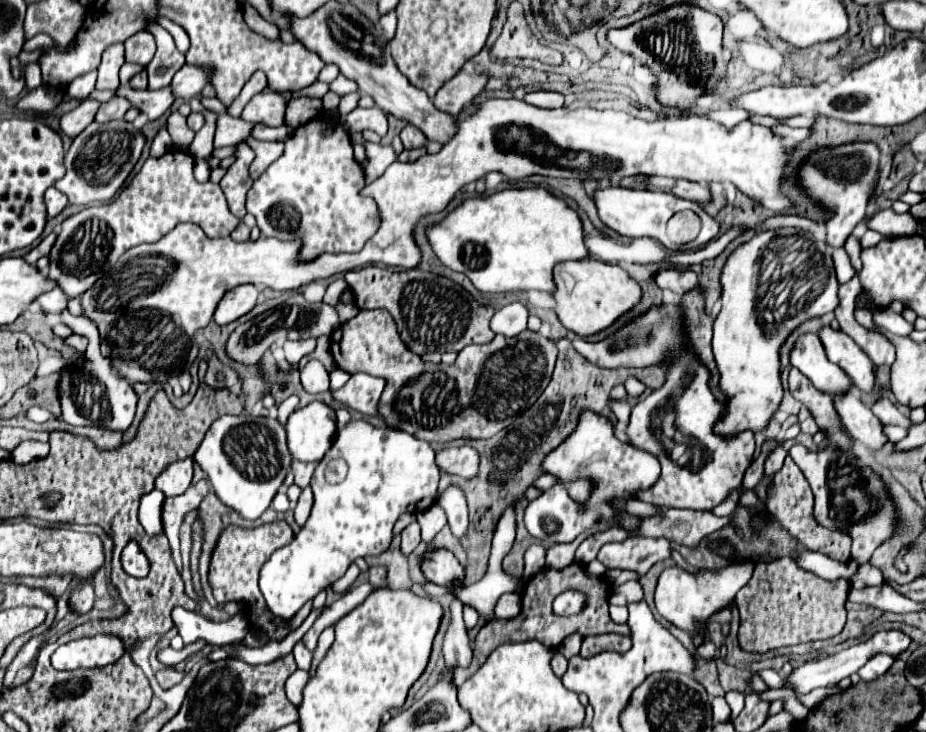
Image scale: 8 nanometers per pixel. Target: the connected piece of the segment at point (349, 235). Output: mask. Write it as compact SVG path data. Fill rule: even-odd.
M316 117L300 125L284 145L284 155L248 191L246 209L256 217L262 235L300 241L300 263L310 263L324 253L360 251L380 227L380 209L374 199L360 195L366 185L364 169L352 155L350 135L336 119ZM322 129L328 129L328 135L322 135Z

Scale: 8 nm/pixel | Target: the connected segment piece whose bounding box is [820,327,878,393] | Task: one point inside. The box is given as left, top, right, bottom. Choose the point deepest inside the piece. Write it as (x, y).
(840, 349)

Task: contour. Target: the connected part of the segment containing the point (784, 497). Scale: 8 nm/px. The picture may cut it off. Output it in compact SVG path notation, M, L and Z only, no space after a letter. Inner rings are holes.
M786 457L784 467L774 475L774 487L770 491L770 499L766 501L770 513L794 535L798 537L798 541L810 549L810 551L820 551L826 553L832 559L840 559L840 561L848 561L850 559L850 537L846 533L838 533L838 531L830 531L826 527L822 527L812 513L812 491L808 487L806 477L802 475L802 471L798 469L798 465L792 461L792 457Z

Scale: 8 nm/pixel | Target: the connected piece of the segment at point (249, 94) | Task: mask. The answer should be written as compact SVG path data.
M260 71L260 73L254 73L254 75L258 75L258 77L251 77L242 88L242 93L238 95L238 101L236 101L232 107L228 107L228 113L230 113L230 115L240 117L242 109L244 109L244 106L250 101L250 99L266 89L266 85L268 85L266 75L264 75L262 71Z

